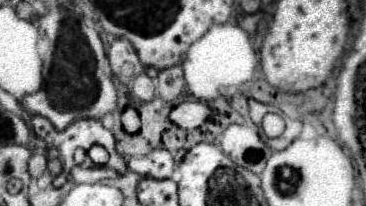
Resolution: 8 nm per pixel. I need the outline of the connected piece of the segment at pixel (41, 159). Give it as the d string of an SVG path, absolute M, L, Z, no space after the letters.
M33 152L33 156L29 158L29 174L31 174L31 178L39 178L45 170L47 170L47 154Z

